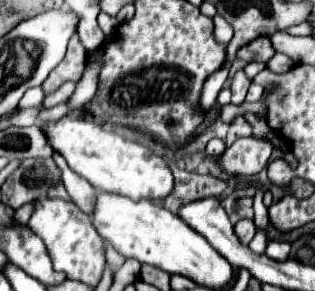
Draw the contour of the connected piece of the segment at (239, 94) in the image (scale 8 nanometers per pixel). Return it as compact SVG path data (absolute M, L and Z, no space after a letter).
M237 70L231 78L231 102L233 104L243 104L245 102L245 94L247 94L247 88L249 88L251 80L245 76L243 70Z

